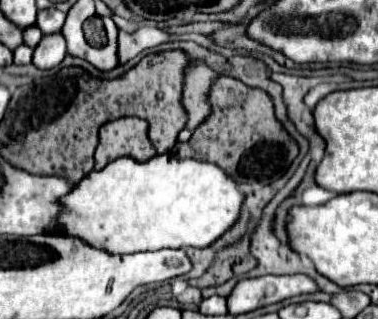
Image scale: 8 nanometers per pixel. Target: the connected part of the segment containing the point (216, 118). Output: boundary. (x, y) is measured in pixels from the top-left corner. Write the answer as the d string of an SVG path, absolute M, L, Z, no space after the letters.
M220 76L212 86L210 104L212 114L194 130L188 142L176 144L176 156L212 160L220 168L228 170L228 174L232 174L240 184L266 184L272 178L278 180L284 176L298 156L298 144L276 118L270 94L254 90L236 78Z

